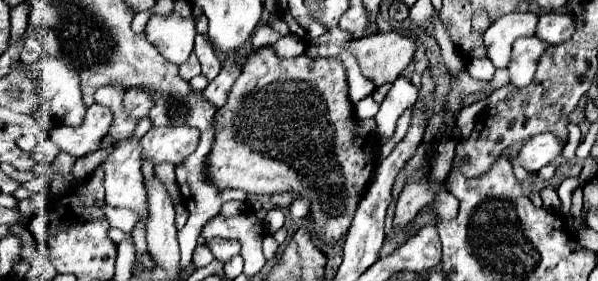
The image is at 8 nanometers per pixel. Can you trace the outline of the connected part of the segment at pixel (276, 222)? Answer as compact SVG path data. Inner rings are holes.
M279 208L269 210L267 216L265 216L265 228L267 228L269 234L275 234L275 232L283 226L283 222L285 222L285 214L283 214L283 210L279 210Z

